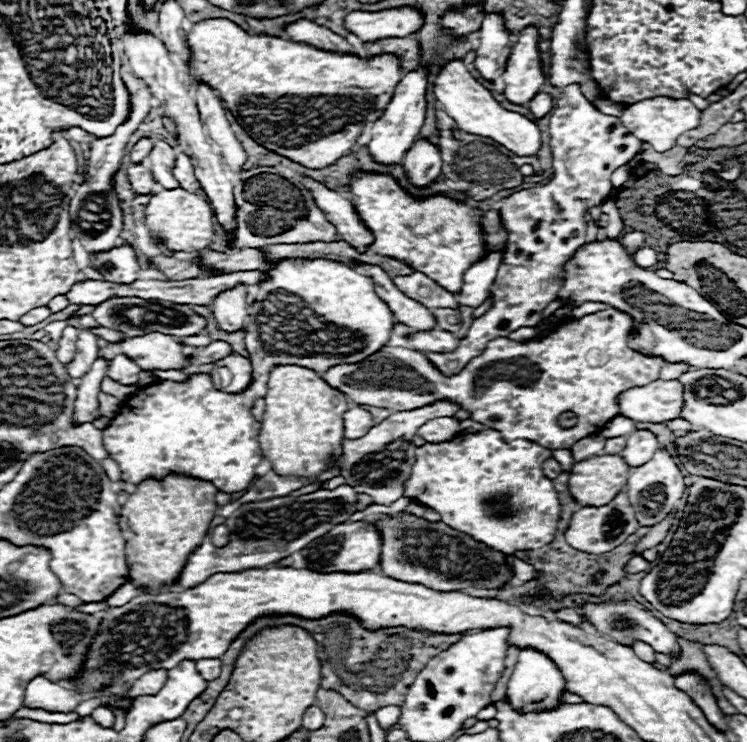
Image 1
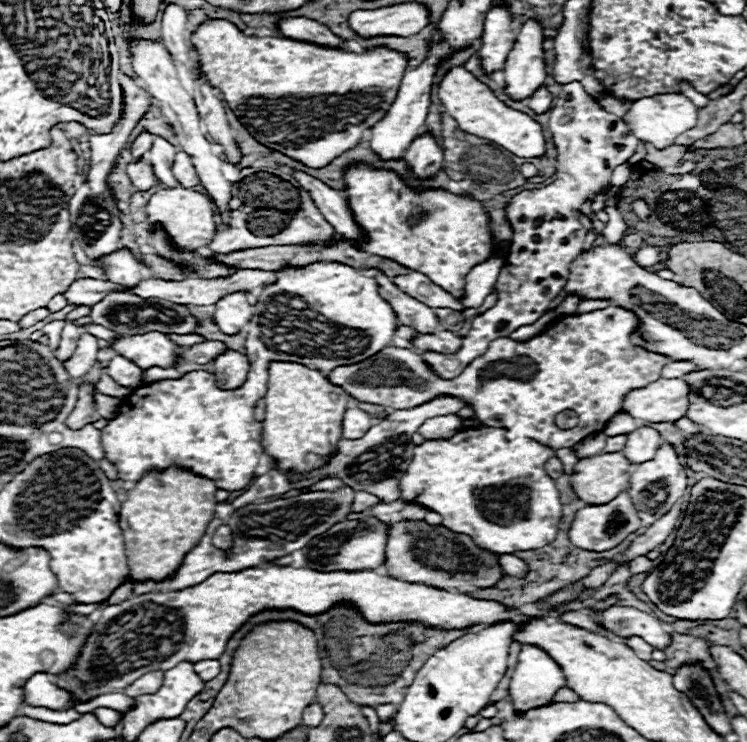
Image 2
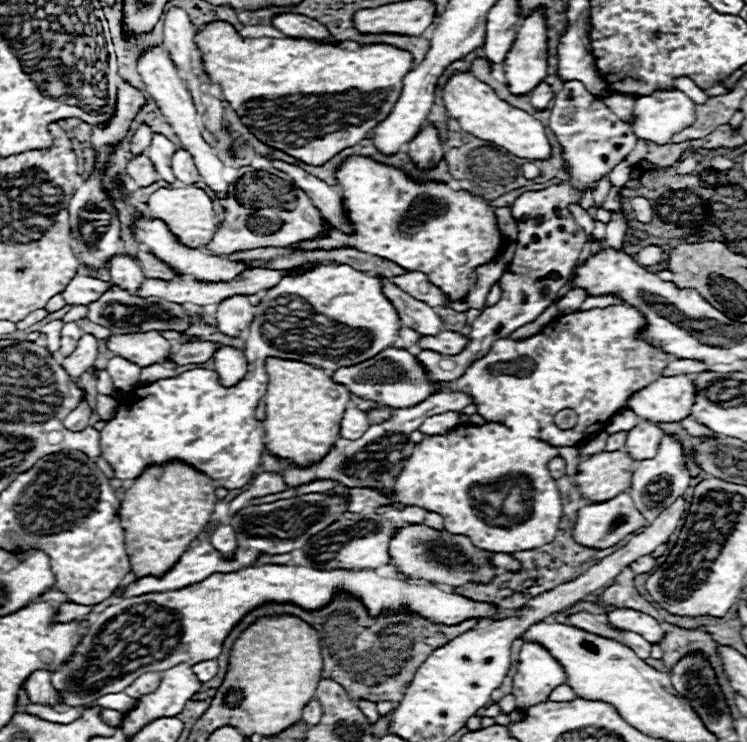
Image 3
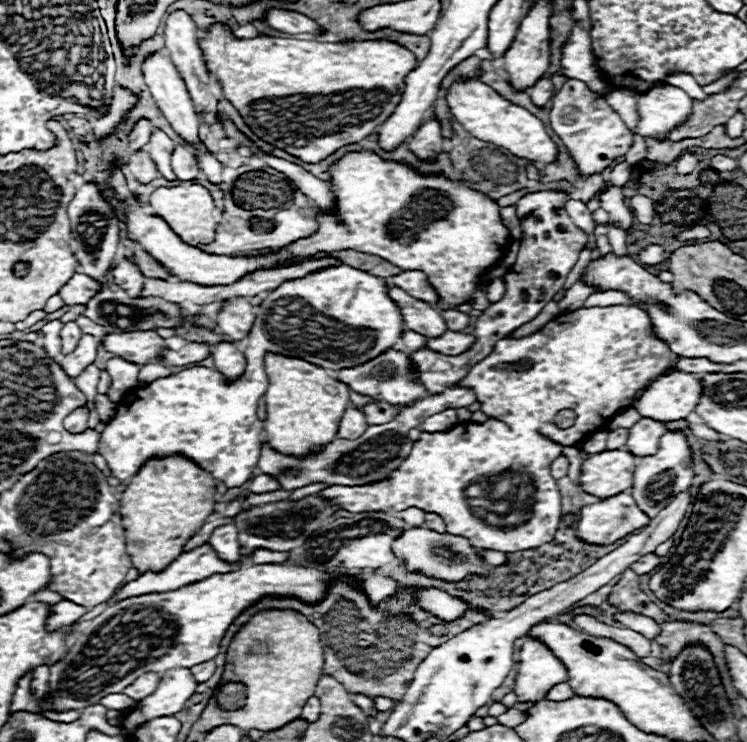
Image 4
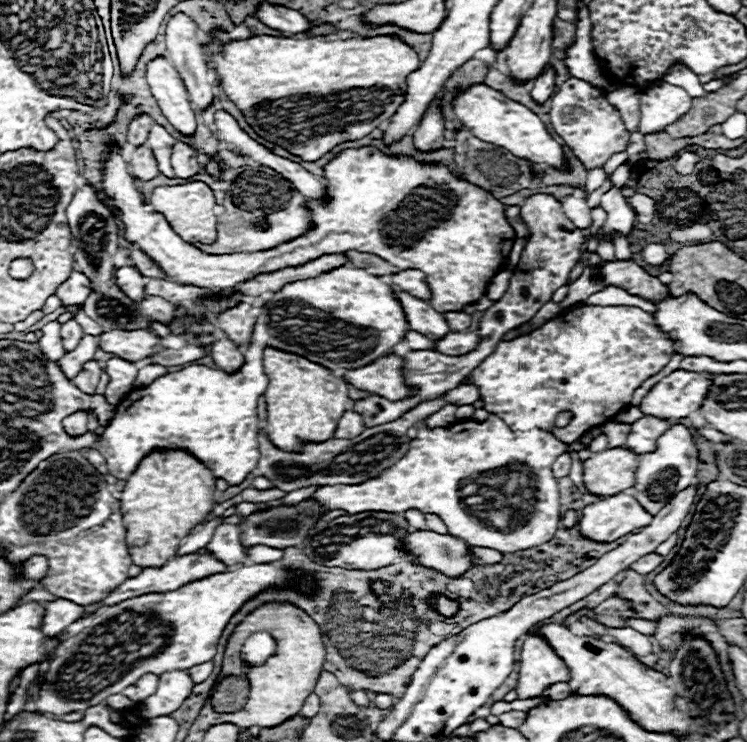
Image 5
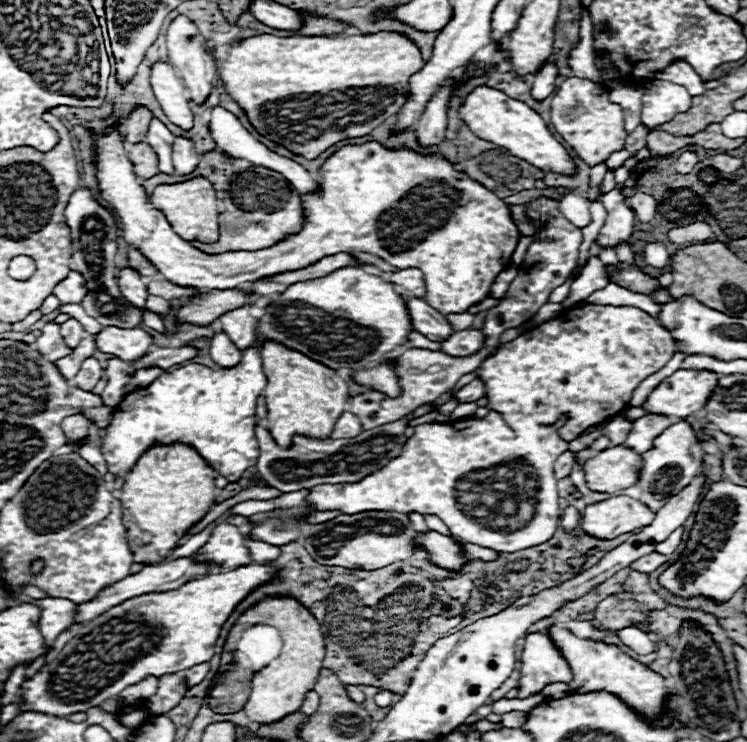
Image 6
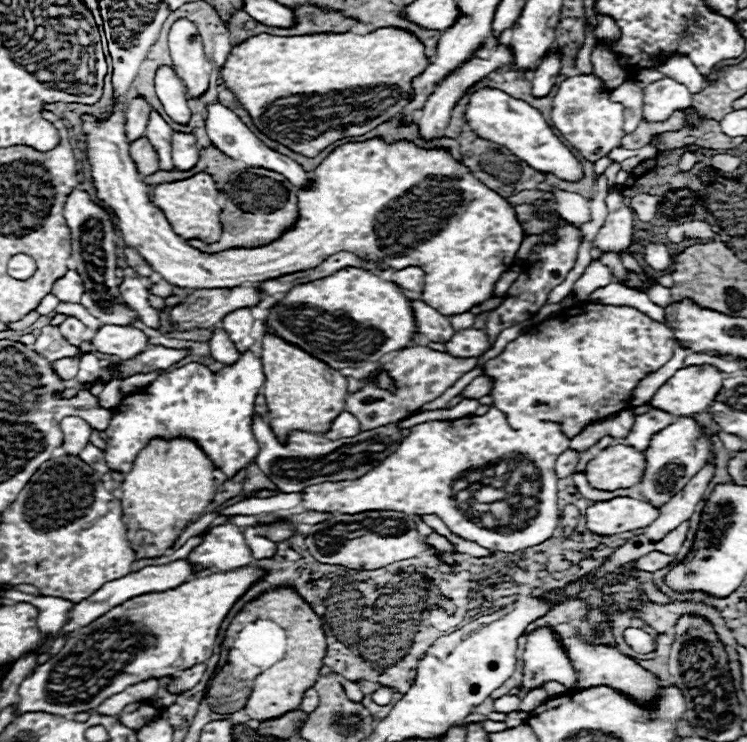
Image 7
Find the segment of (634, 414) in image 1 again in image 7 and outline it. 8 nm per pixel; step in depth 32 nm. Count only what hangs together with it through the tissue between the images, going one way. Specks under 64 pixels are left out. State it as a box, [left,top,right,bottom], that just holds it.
[650,366,724,416]

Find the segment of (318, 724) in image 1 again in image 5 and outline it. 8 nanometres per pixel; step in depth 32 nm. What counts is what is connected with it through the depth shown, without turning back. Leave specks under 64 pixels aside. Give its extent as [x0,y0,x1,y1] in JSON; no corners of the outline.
[302,694,320,718]

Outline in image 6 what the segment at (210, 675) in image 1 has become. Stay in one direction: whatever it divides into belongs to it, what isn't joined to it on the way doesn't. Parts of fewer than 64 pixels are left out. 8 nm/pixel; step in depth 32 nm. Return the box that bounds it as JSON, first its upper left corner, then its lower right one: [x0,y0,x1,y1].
[184,662,210,686]

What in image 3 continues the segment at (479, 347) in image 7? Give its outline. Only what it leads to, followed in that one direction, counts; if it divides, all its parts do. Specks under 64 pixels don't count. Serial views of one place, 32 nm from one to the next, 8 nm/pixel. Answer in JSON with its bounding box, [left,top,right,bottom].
[418,332,468,354]

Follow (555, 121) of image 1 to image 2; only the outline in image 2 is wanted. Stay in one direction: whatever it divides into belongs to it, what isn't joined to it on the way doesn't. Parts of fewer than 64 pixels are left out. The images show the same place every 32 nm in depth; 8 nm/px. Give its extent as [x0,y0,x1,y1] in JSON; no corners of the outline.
[422,82,640,378]

